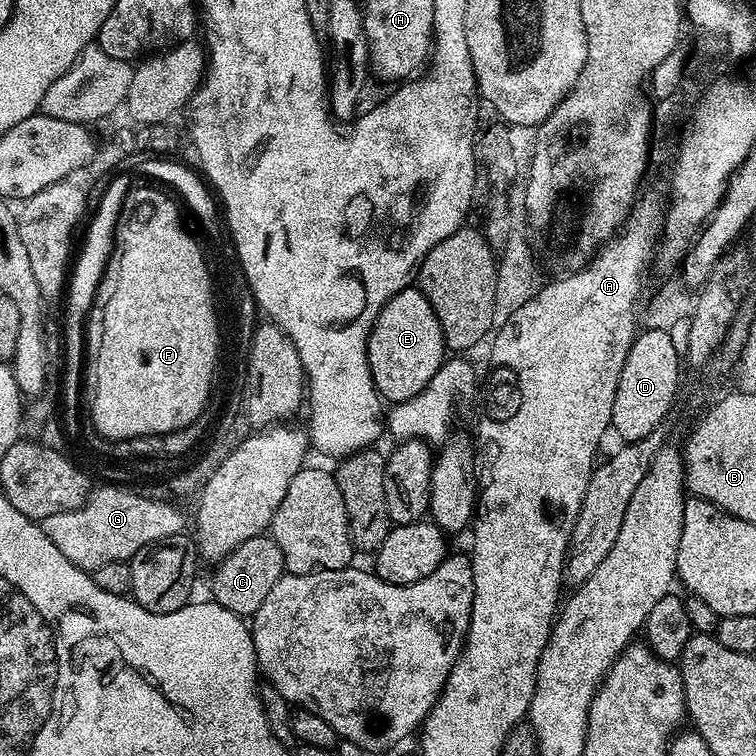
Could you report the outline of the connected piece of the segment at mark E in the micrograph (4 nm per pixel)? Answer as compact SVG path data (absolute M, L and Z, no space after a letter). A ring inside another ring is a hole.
M419 287L403 288L378 314L368 336L368 361L376 391L385 401L401 404L428 387L446 359L442 326Z

